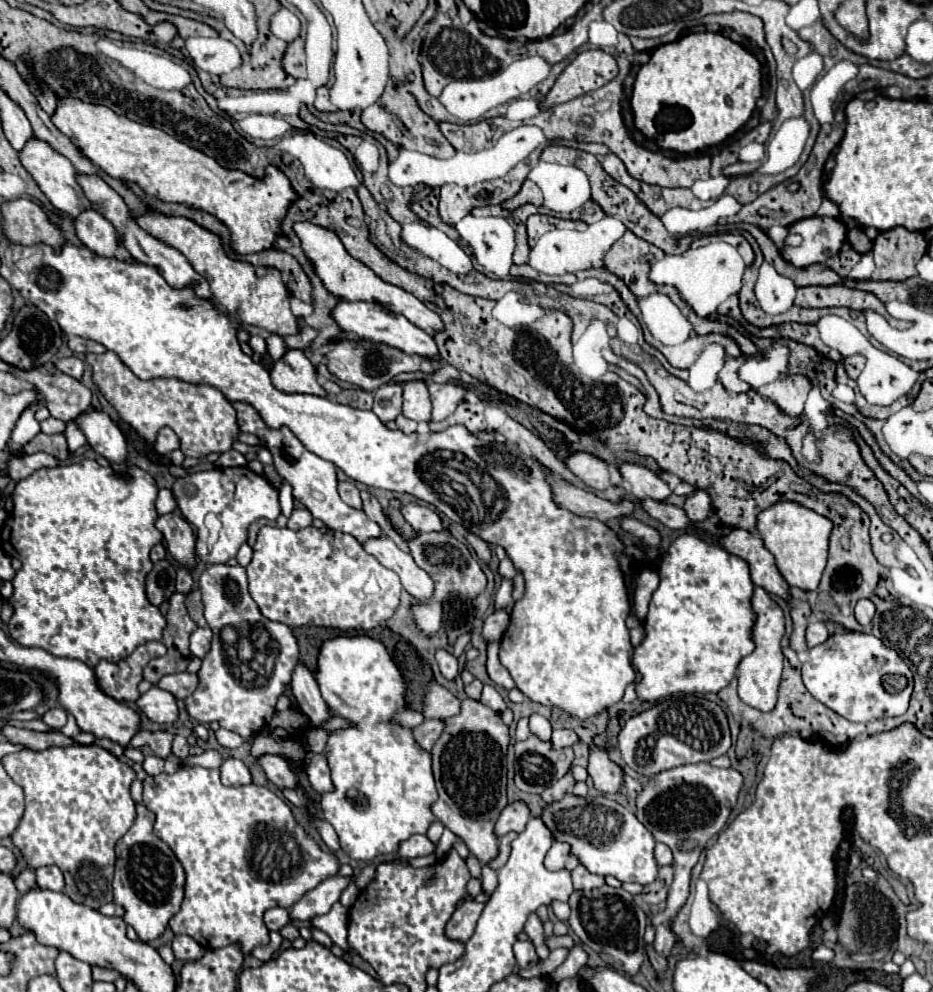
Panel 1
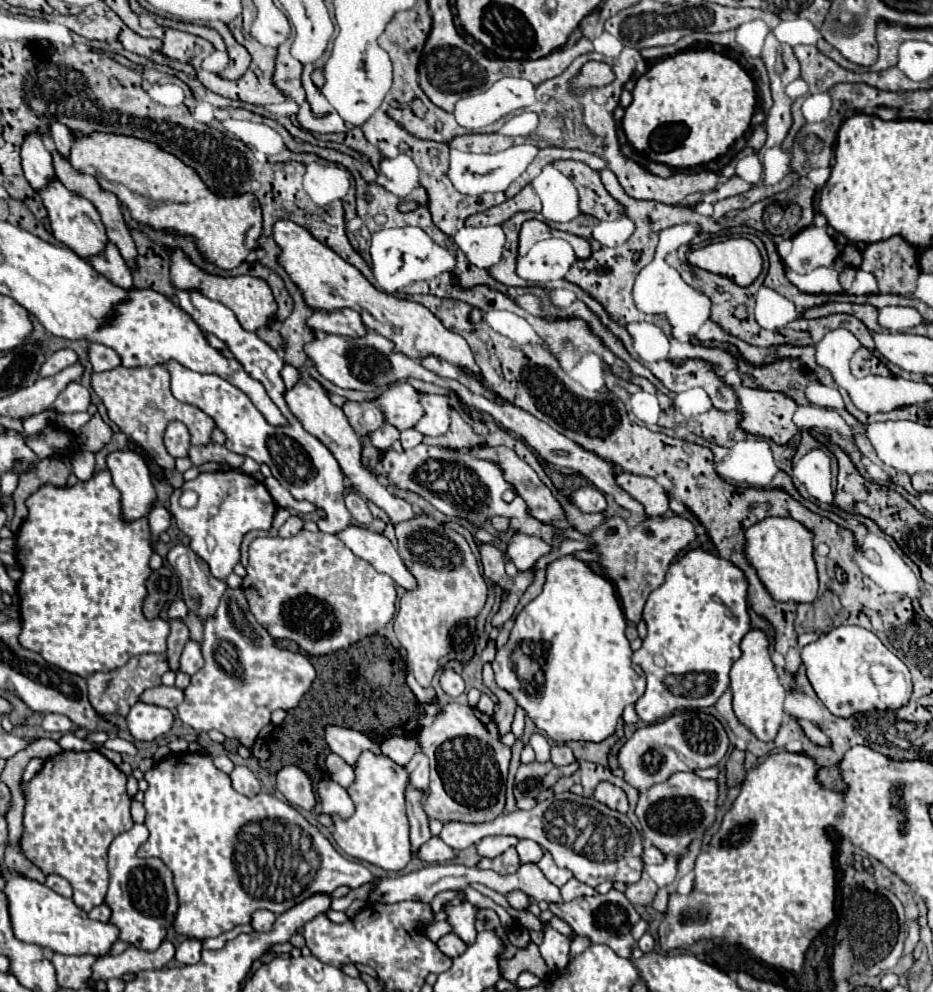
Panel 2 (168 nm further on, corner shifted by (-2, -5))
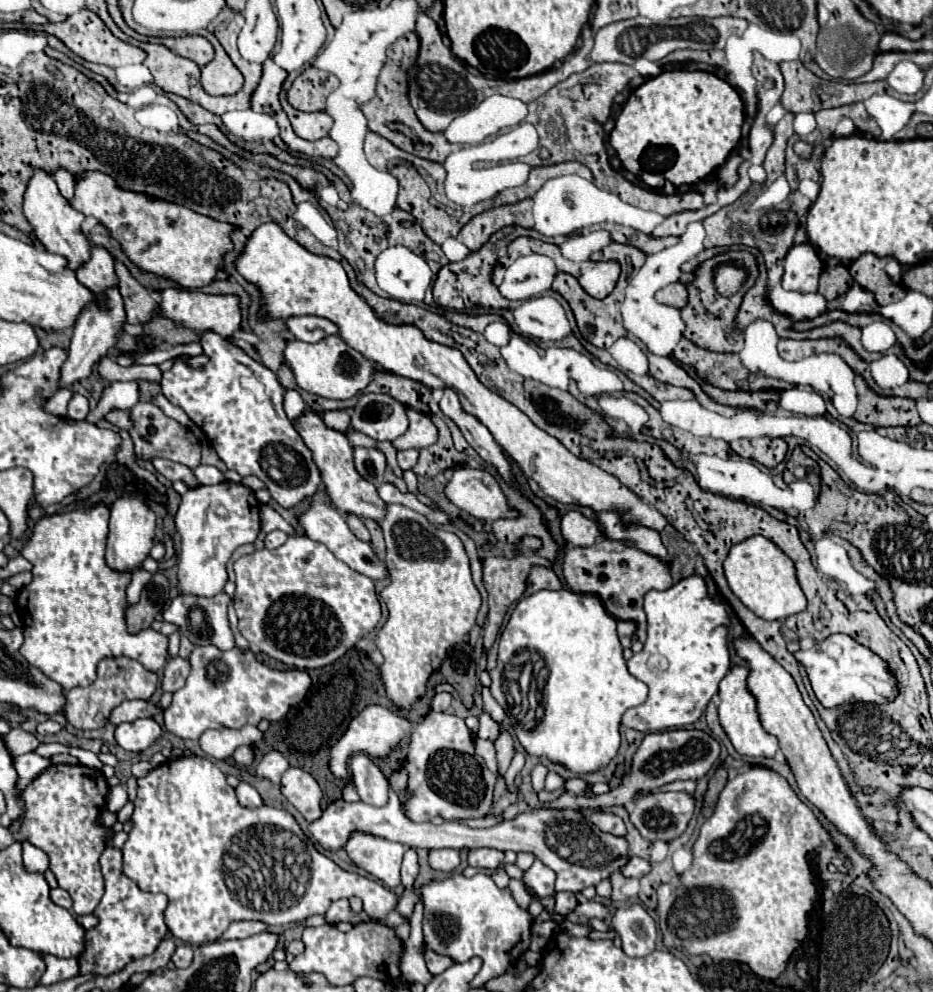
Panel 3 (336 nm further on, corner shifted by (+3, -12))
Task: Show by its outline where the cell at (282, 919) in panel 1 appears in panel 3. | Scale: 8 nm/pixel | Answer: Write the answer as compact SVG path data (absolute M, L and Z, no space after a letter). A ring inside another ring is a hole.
M241 920L241 922L233 922L225 930L223 938L225 940L231 940L231 938L249 938L249 936L255 936L259 932L265 932L265 930L267 930L267 924L263 924L263 922L247 922L247 920Z

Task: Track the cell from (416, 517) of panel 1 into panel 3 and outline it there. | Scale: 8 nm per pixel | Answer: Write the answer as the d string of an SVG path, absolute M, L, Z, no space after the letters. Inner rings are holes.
M305 410L303 414L299 414L295 418L293 426L299 432L299 436L303 438L303 442L309 446L309 450L313 452L313 458L321 470L321 478L323 478L323 484L329 492L333 506L343 514L357 514L361 518L373 518L373 520L381 522L387 514L387 504L381 500L377 488L371 482L363 480L359 476L359 472L355 470L353 448L351 448L347 436L339 430L325 426L323 418L313 410Z

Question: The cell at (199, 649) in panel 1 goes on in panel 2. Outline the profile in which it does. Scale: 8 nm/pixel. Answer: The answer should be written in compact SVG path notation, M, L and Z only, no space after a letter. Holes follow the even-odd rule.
M188 641L180 655L180 671L194 675L202 667L202 663L204 663L204 659L200 653L200 645L196 641Z

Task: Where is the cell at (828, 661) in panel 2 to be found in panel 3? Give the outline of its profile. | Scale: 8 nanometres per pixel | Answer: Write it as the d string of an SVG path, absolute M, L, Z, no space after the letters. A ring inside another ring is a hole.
M831 634L825 640L815 642L809 650L795 652L795 658L805 666L813 692L825 708L853 702L885 704L891 702L899 692L897 678L889 664L847 634Z

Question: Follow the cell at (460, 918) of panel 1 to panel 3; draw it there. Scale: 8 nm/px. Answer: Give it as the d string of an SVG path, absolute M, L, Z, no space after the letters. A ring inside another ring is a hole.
M425 950L425 962L427 962L427 968L429 968L429 972L431 972L433 976L445 972L449 966L455 964L451 956L437 954L437 952L433 952L433 950Z

